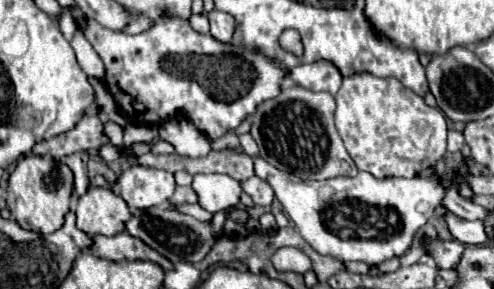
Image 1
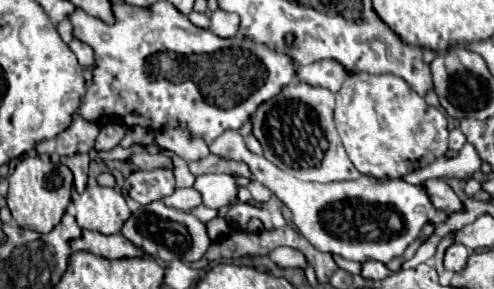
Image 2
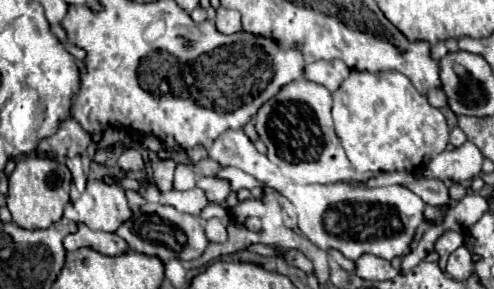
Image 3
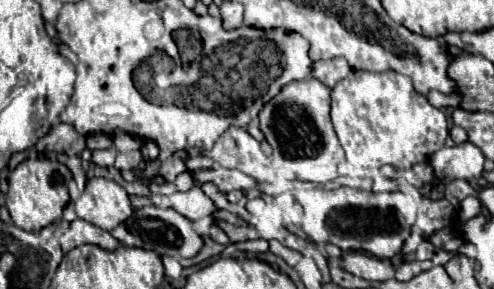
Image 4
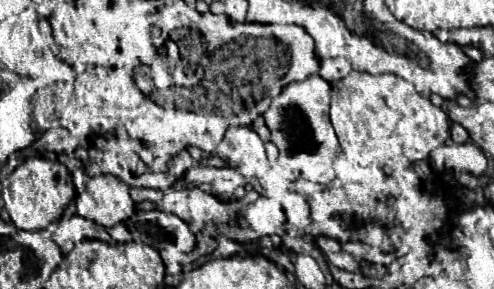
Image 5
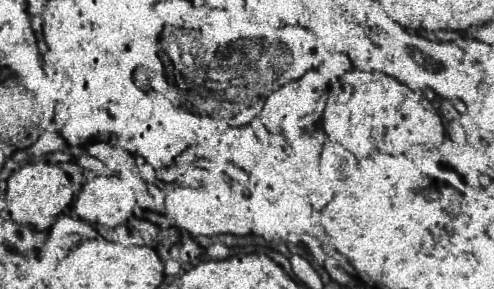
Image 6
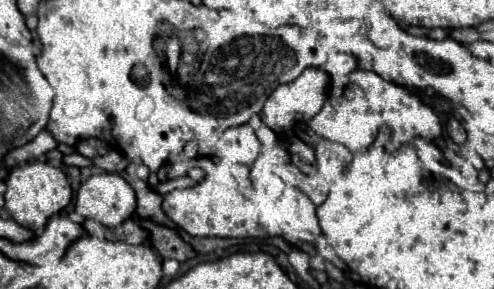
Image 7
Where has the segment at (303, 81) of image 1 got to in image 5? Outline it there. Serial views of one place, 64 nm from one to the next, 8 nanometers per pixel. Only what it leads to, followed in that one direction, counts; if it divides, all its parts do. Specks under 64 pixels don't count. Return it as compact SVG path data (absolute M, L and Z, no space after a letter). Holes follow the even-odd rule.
M328 58L328 60L322 60L320 62L320 70L318 70L318 76L326 82L336 82L340 80L342 76L346 76L350 72L350 64L346 58Z

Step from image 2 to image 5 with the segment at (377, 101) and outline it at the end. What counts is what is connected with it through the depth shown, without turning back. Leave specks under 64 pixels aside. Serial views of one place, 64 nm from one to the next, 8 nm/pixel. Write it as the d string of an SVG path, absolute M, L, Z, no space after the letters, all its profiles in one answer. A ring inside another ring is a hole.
M352 70L332 84L328 118L344 154L358 162L404 162L426 160L448 138L446 112L414 90L396 74L368 74Z

